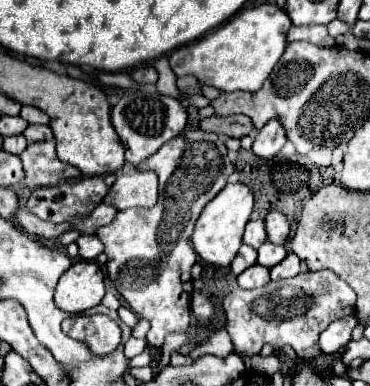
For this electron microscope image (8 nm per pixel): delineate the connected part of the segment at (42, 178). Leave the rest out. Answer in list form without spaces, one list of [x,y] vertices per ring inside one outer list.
[[[55,140],[35,142],[29,144],[27,150],[21,154],[25,178],[21,184],[25,188],[41,188],[41,186],[55,186],[65,180],[75,180],[81,172],[65,162],[61,162],[55,154]]]

